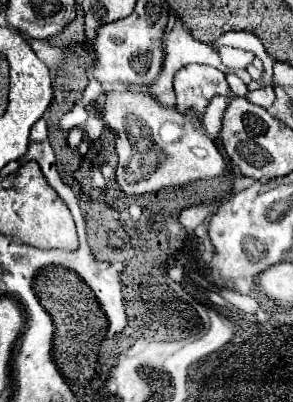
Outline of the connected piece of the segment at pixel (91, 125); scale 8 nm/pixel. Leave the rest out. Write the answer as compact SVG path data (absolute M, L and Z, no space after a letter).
M92 114L92 116L88 118L88 122L86 122L86 132L88 132L88 136L90 136L92 140L100 138L100 134L102 134L102 128L104 128L104 122L102 122L102 118L98 118L96 114Z

